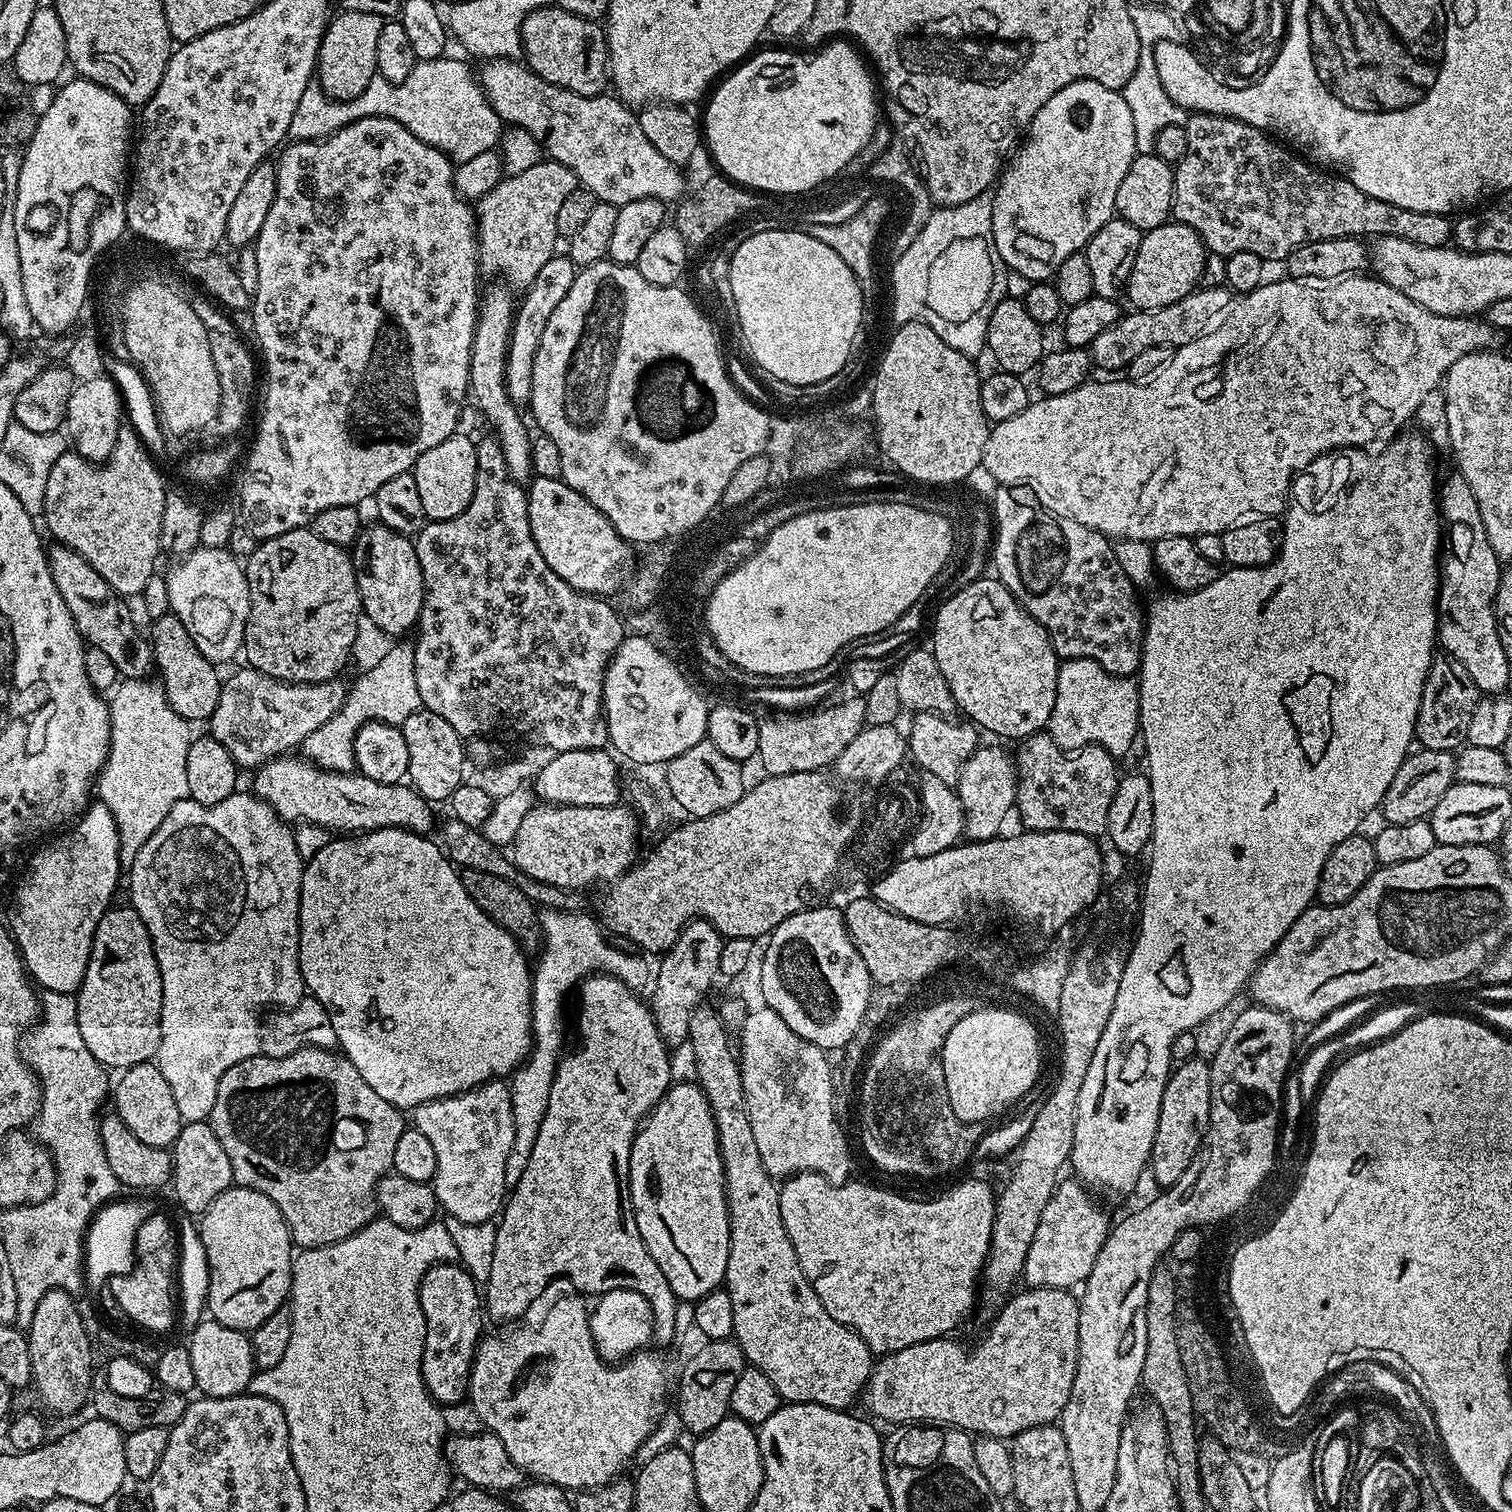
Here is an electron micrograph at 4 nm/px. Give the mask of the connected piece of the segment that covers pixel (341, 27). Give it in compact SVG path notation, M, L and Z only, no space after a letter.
M347 10L341 13L341 16L340 13L333 15L328 21L314 71L321 90L336 101L350 100L362 94L378 75L378 33L384 25L384 19L378 14L358 14Z

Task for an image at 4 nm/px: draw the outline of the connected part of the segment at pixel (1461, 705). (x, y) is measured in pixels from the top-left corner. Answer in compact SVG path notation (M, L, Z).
M1447 654L1437 655L1424 683L1422 702L1416 719L1415 739L1419 747L1455 753L1468 739L1470 718L1481 695L1478 686L1474 686L1474 678L1470 678L1462 662Z

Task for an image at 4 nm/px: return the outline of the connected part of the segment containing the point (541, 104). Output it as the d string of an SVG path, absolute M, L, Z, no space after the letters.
M485 60L478 68L478 81L484 89L485 97L500 115L505 125L528 131L551 159L562 162L574 170L577 181L596 195L602 204L621 205L638 202L638 198L654 198L665 202L676 202L685 195L684 176L681 165L670 162L670 158L658 154L646 134L642 134L640 117L623 100L612 94L599 96L579 96L565 88L546 82L534 74L527 63L515 60Z

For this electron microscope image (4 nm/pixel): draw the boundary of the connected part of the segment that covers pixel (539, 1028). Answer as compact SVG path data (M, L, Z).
M549 908L539 913L542 947L538 952L540 962L537 966L535 963L532 978L532 1050L527 1060L510 1077L514 1146L510 1150L510 1158L506 1158L506 1184L509 1189L518 1184L522 1170L526 1170L526 1162L530 1162L530 1150L534 1150L534 1138L538 1138L538 1130L546 1114L550 1086L566 1051L564 1035L570 1032L570 1020L564 1017L564 1007L568 1004L568 995L571 992L573 995L578 985L593 974L607 974L629 986L647 985L650 980L650 968L648 972L648 964L643 960L645 957L631 956L620 948L611 948L604 941L605 933L599 919L588 915L587 911L567 912Z

